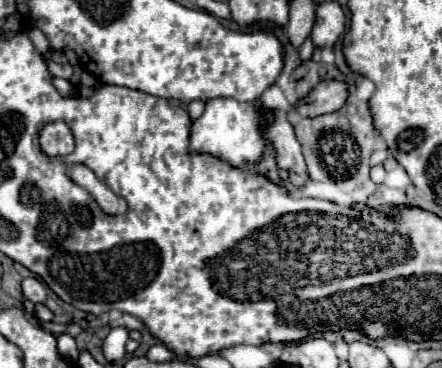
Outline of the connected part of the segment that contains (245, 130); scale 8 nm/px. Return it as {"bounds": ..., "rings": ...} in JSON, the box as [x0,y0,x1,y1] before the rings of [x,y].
{"bounds":[190,98,274,168],"rings":[[[214,98],[206,102],[204,114],[194,120],[190,130],[190,154],[212,154],[234,168],[242,168],[244,164],[256,164],[268,140],[262,136],[262,130],[270,126],[274,120],[274,110],[268,108],[262,100],[254,102],[238,102],[234,98]]]}

